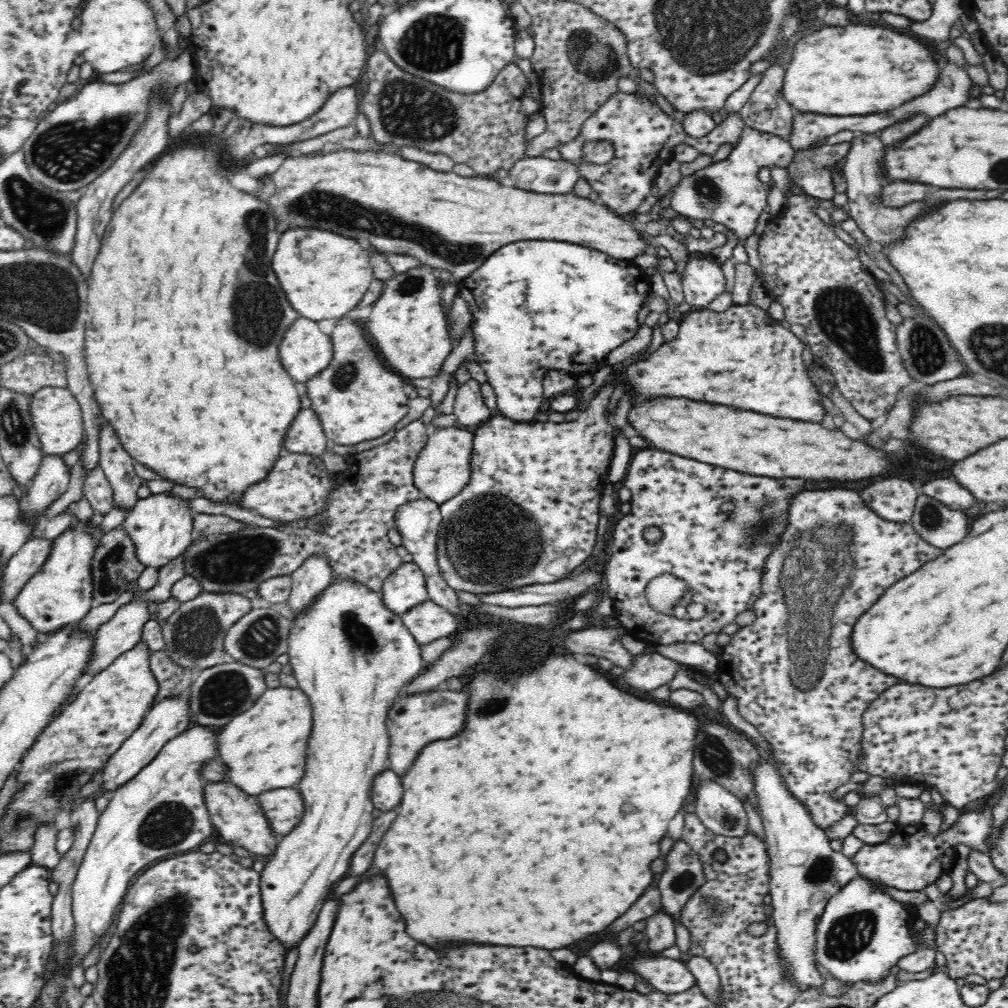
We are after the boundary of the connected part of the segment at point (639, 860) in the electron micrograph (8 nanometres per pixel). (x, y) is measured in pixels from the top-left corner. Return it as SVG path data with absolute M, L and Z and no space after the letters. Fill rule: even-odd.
M550 654L542 664L536 668L530 668L526 672L477 672L467 674L464 680L468 682L470 690L470 704L468 704L468 730L460 736L454 736L452 740L436 740L428 744L420 756L416 758L414 766L406 772L406 776L400 780L404 786L404 798L400 808L397 809L398 818L392 822L390 830L384 833L376 849L374 860L364 872L358 876L346 876L331 892L328 898L337 898L339 895L353 891L362 881L384 876L388 880L392 898L406 920L408 934L434 948L442 950L452 944L494 944L494 946L536 946L546 950L556 950L570 946L590 934L596 934L600 930L609 927L616 918L620 918L632 904L640 898L640 894L654 880L654 873L648 870L650 862L660 856L660 840L668 830L668 820L674 815L688 794L692 792L692 780L695 772L692 770L692 752L694 752L694 736L700 730L697 720L688 711L678 710L660 704L650 704L644 700L638 700L634 696L628 696L608 684L604 676L598 674L590 666L580 664L577 656L563 656ZM612 776L614 776L614 788L618 792L630 792L628 808L626 804L616 808L618 816L612 826ZM630 804L636 806L636 812L628 812Z

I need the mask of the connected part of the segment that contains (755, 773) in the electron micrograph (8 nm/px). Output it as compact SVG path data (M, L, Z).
M758 758L750 764L752 785L756 793L756 809L763 822L764 839L767 844L767 853L770 857L769 894L772 897L773 912L770 916L772 926L776 927L776 943L779 962L783 966L783 978L797 986L799 993L808 988L819 988L825 980L817 968L816 942L818 938L817 924L824 912L824 907L840 888L850 880L859 876L852 859L842 852L836 852L830 847L830 839L826 833L814 824L806 807L787 789L781 774L774 765L764 758Z

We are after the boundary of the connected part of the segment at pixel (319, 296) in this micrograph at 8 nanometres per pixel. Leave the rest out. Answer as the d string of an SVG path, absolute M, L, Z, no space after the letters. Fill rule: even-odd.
M290 228L280 236L272 268L288 302L300 316L310 320L334 320L346 316L362 300L374 280L368 260L368 252L352 238L318 228Z

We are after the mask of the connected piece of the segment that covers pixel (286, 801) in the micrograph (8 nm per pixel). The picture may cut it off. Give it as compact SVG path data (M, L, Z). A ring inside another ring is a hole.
M296 787L277 788L255 797L274 836L286 836L303 818L303 798Z

